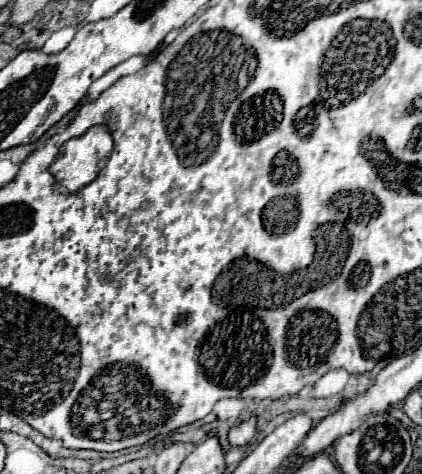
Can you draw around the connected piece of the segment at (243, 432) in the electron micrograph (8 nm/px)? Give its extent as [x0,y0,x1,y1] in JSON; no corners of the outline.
[229,417,255,447]

